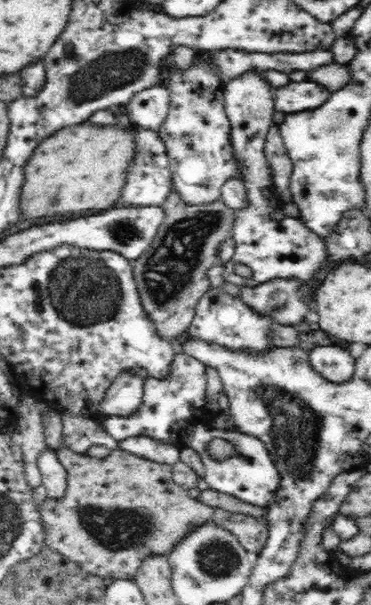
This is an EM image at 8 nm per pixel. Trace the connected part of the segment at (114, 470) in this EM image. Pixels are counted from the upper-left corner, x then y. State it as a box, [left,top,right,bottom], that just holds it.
[41,449,266,577]

